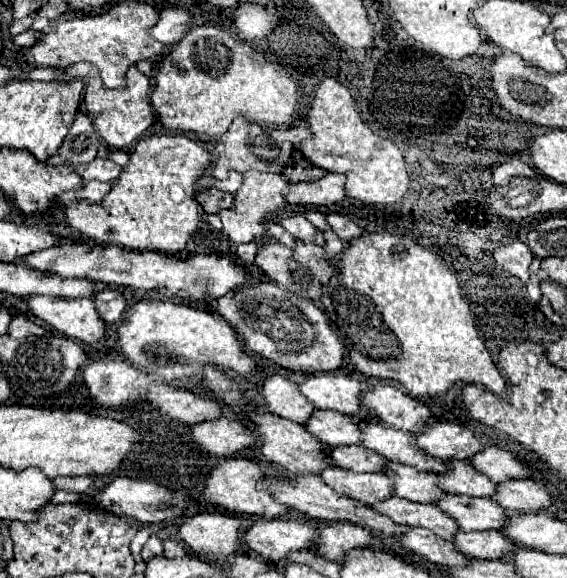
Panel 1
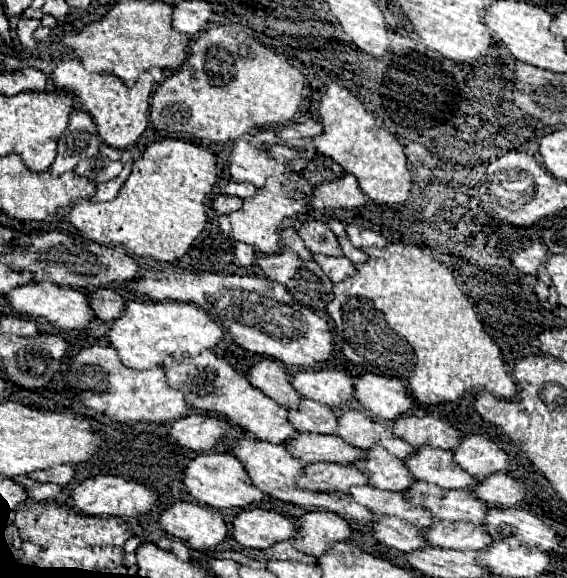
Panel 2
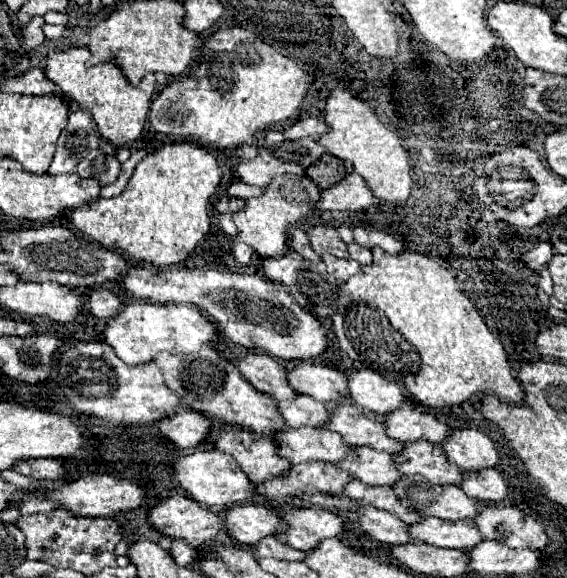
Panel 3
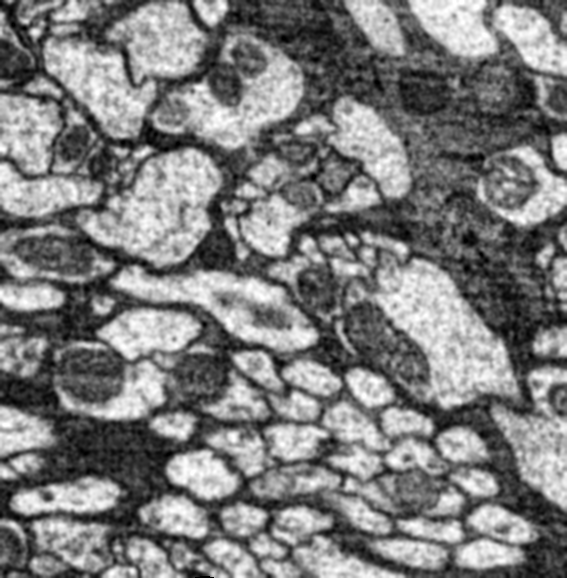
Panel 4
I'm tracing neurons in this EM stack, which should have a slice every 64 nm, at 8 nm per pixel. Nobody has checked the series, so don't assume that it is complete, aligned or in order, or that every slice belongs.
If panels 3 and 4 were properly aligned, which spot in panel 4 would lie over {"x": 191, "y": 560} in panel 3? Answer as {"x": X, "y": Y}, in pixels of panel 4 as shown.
{"x": 191, "y": 560}

